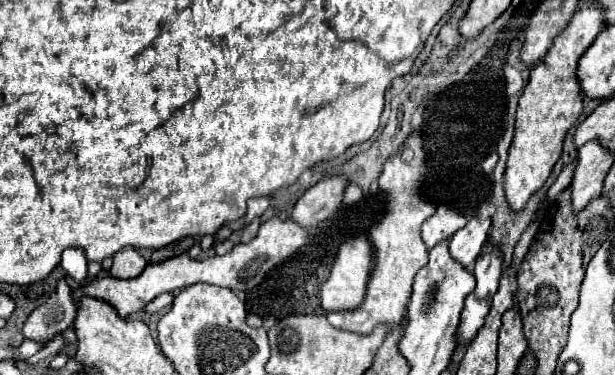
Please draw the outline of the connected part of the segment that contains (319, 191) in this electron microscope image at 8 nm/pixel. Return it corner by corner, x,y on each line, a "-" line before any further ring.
333,176
333,178
323,178
315,186
311,186
299,200
297,204
305,206
295,206
291,212
291,220
299,224
301,228
315,228
319,222
325,218
333,216
337,208
341,206
343,190
349,184
345,176

